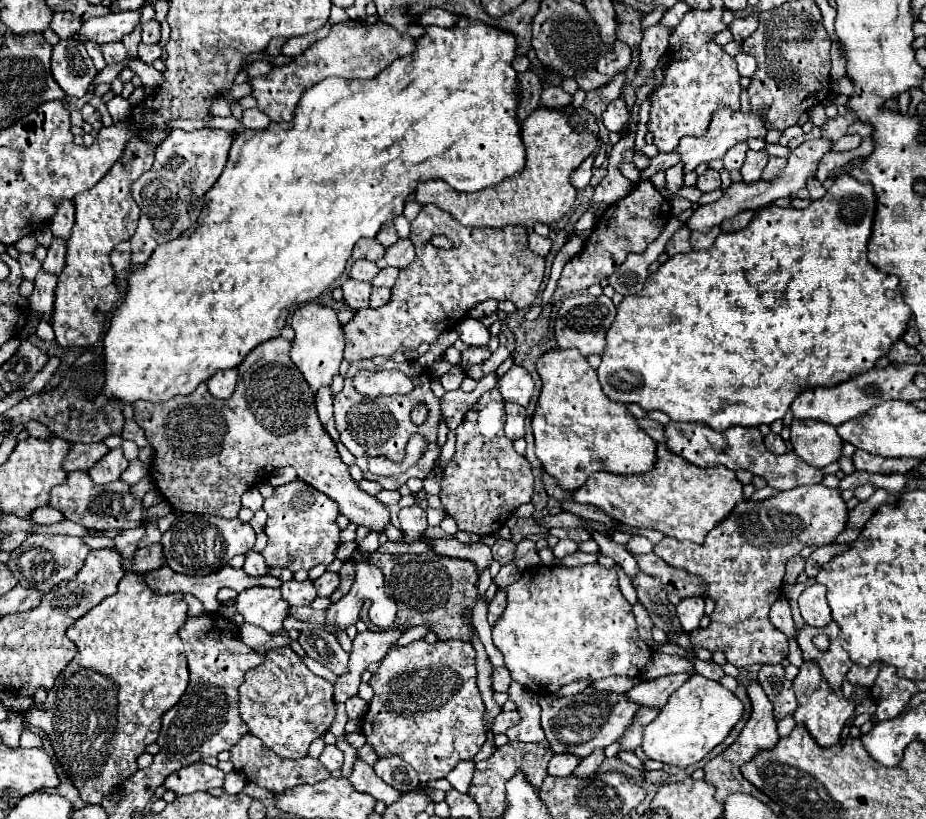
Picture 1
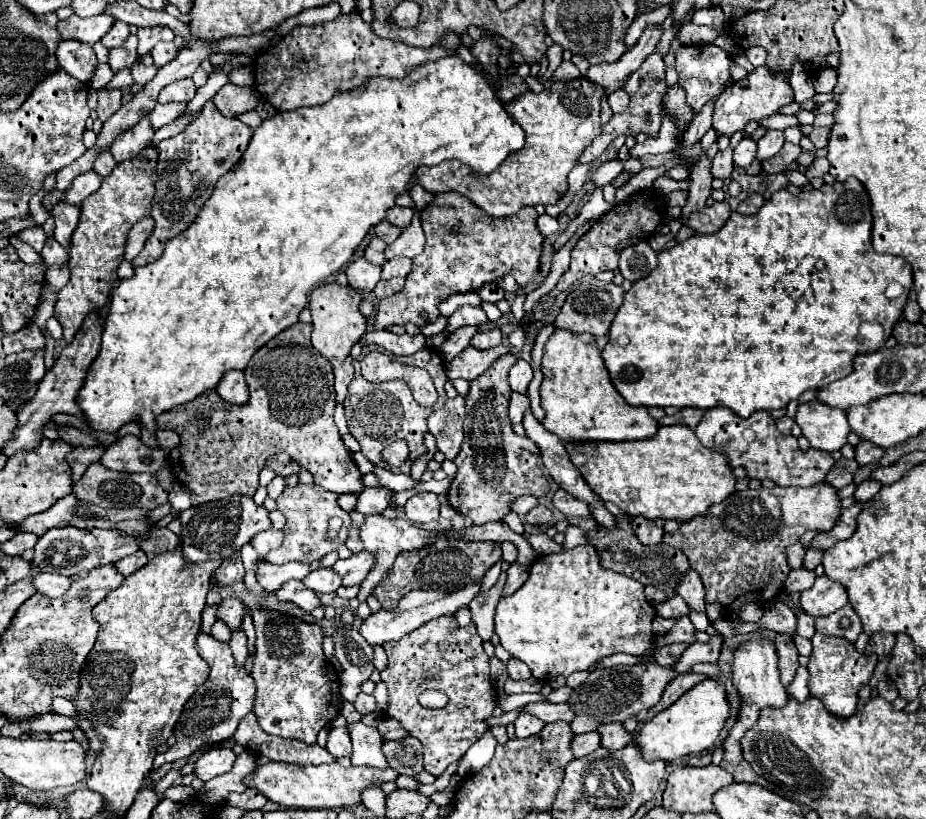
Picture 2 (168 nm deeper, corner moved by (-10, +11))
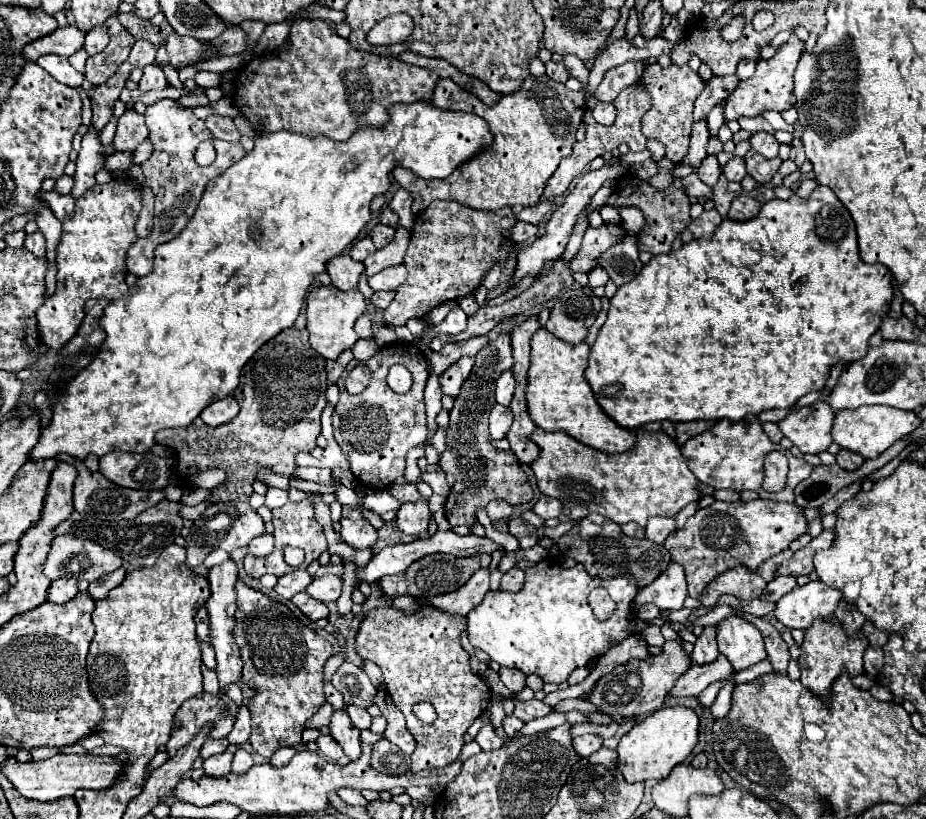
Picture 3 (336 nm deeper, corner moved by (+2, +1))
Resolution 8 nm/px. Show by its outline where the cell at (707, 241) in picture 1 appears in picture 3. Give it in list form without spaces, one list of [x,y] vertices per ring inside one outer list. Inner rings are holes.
[[[705,210],[699,218],[691,220],[689,230],[693,234],[693,238],[705,238],[711,236],[715,232],[715,228],[721,224],[721,214],[717,210]]]

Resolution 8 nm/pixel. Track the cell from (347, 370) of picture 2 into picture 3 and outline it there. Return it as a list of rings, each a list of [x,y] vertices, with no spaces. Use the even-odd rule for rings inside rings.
[[[347,350],[347,352],[343,352],[343,356],[339,356],[339,360],[325,364],[327,384],[335,384],[335,382],[337,382],[337,378],[339,378],[341,372],[345,370],[345,366],[351,362],[351,358],[353,358],[353,354],[351,354],[351,350]]]

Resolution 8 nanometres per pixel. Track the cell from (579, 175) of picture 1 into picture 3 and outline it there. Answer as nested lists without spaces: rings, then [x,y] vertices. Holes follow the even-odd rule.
[[[547,200],[547,202],[539,202],[533,208],[523,208],[523,210],[519,210],[517,218],[523,220],[523,222],[529,222],[529,224],[539,224],[551,212],[553,204],[555,204],[553,200]]]

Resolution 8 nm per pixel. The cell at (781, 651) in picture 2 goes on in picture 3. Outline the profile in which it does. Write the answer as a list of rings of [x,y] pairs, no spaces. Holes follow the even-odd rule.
[[[749,616],[749,620],[759,628],[759,632],[763,634],[765,640],[765,648],[767,648],[767,658],[773,666],[775,674],[787,674],[787,664],[789,664],[789,646],[783,642],[781,634],[765,620]]]

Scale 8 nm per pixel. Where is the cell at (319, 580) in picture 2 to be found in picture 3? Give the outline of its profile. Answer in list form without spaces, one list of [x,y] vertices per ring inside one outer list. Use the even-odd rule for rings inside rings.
[[[327,574],[321,578],[313,578],[313,582],[307,586],[307,594],[323,604],[329,604],[341,596],[341,586],[343,586],[341,578]]]

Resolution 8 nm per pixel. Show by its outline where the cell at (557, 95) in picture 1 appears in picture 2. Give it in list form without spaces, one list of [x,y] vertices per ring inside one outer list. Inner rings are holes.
[[[561,62],[561,66],[555,70],[553,76],[555,76],[555,80],[563,80],[563,82],[567,82],[567,80],[575,80],[575,78],[579,78],[581,72],[575,68],[573,62]]]

